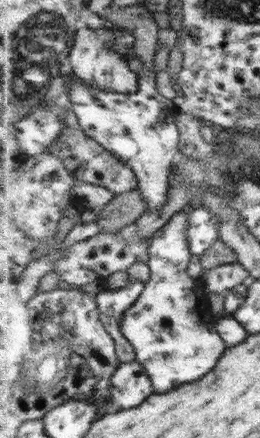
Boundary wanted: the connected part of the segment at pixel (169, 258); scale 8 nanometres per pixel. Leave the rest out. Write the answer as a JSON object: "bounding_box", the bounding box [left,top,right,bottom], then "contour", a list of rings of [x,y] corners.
{"bounding_box":[121,205,229,393],"contour":[[[190,205],[176,214],[168,225],[150,238],[147,263],[151,269],[150,283],[145,285],[140,299],[123,313],[121,321],[124,337],[132,342],[137,361],[144,366],[158,393],[172,391],[182,383],[201,380],[217,368],[218,361],[229,348],[218,331],[210,331],[210,323],[215,319],[210,317],[206,321],[202,315],[202,305],[204,309],[208,305],[208,294],[202,289],[202,281],[194,281],[186,273],[192,259],[188,238],[192,208]]]}

